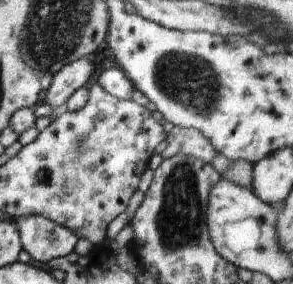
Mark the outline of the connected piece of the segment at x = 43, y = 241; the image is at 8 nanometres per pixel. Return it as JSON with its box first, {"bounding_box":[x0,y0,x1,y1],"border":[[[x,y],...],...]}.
{"bounding_box":[16,215,79,264],"border":[[[30,215],[16,220],[21,236],[24,237],[24,250],[31,258],[44,264],[70,254],[79,239],[74,231],[42,215]]]}

